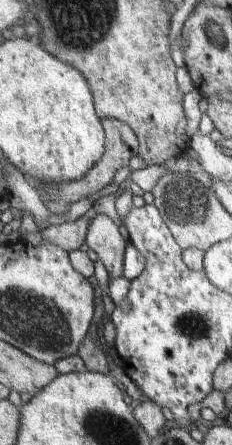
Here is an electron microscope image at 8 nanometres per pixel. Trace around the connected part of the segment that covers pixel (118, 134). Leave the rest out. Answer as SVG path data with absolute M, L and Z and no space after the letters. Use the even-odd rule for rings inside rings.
M102 118L102 124L106 131L106 150L104 156L85 176L74 182L32 182L32 180L29 180L33 186L36 187L38 192L40 192L42 197L45 199L50 198L51 200L62 198L71 204L80 199L87 199L87 197L91 197L93 193L97 193L97 191L101 191L103 187L107 187L107 185L113 181L113 175L115 175L121 167L127 167L127 165L129 165L129 159L131 159L133 155L140 153L140 139L130 125L127 125L123 120L117 118Z

